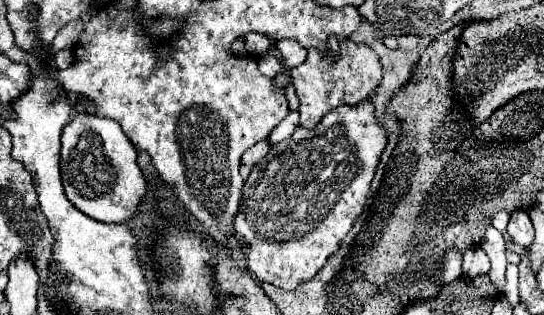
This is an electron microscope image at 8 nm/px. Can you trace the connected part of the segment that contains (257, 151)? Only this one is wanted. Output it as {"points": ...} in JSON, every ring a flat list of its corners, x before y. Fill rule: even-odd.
{"points":[[259,140,253,148,249,148,245,154,243,154,243,160,241,164,249,164,249,166,255,166,265,154,269,152,269,140]]}

